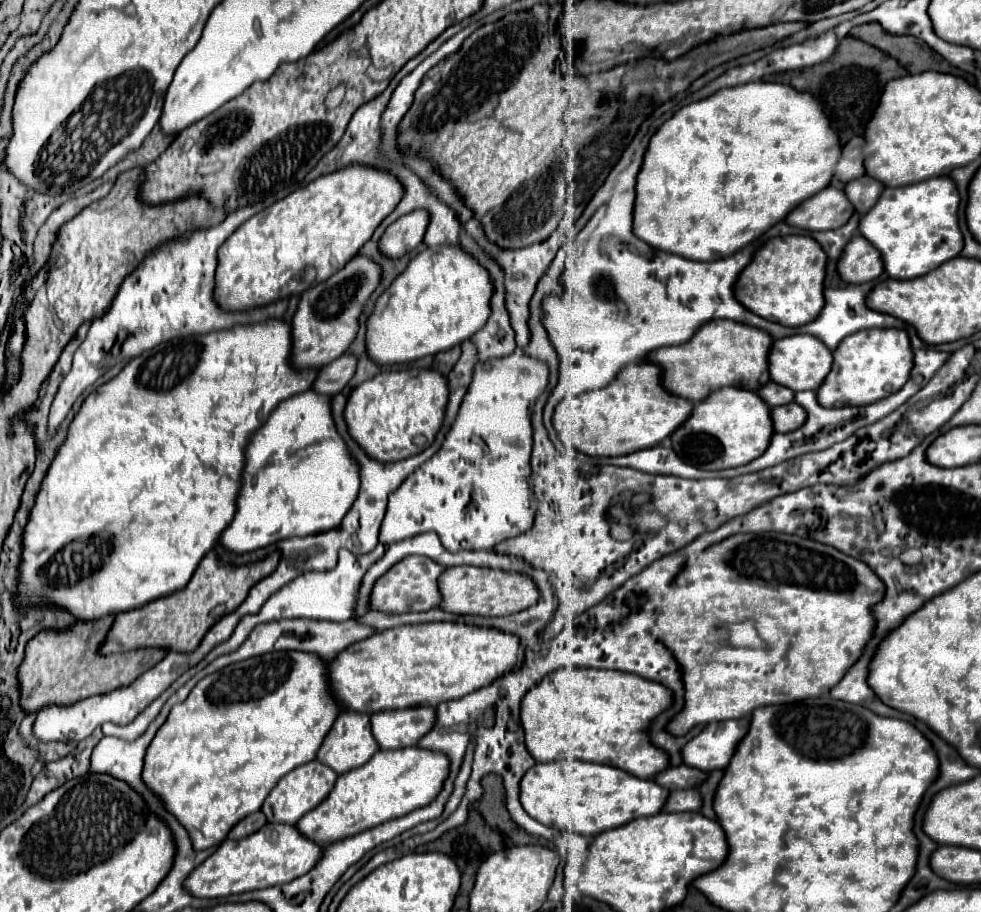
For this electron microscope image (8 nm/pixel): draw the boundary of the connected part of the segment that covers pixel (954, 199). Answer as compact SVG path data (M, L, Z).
M949 176L929 178L915 186L885 188L879 202L861 218L859 230L877 250L881 250L889 278L919 278L959 256L963 250L963 234L957 216L959 202L959 190Z

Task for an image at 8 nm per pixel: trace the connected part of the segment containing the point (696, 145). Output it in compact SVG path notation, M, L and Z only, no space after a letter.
M749 82L743 86L735 86L735 88L723 88L705 100L683 106L651 138L649 148L645 152L643 170L639 172L637 186L635 186L637 198L635 198L635 214L633 214L633 220L635 220L633 232L637 238L641 238L643 242L647 242L653 248L659 248L665 252L675 252L689 260L717 260L717 258L731 256L731 254L743 250L753 240L757 240L761 234L765 234L775 224L783 222L793 208L797 208L799 204L803 204L805 200L809 200L811 196L821 192L823 188L827 188L835 176L835 166L841 160L841 152L843 152L841 140L839 140L837 132L831 128L831 122L823 112L823 106L819 104L819 100L813 94L797 92L793 86L777 84L777 82Z

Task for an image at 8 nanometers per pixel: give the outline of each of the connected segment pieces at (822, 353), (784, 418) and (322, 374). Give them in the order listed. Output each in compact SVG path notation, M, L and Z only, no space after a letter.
M793 334L781 340L773 342L773 348L769 352L769 372L771 372L771 380L779 382L781 386L787 386L795 392L799 390L817 390L823 380L827 378L827 374L831 372L831 364L833 364L833 354L827 346L823 346L823 342L819 342L819 338L811 336L811 334Z
M791 402L787 406L777 406L773 408L773 426L775 426L775 432L791 432L791 430L797 430L799 426L803 426L803 422L807 420L807 412Z
M343 354L335 362L331 362L331 366L319 370L319 380L315 382L313 390L325 396L335 396L353 378L355 370L357 370L357 358L353 354Z

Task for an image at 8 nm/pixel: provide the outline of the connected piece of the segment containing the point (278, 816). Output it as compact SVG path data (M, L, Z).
M319 760L309 762L305 766L299 766L295 770L291 770L291 774L285 774L279 780L279 786L275 786L275 790L271 790L271 794L267 796L267 802L263 804L263 812L267 814L269 822L283 822L283 824L297 824L301 816L305 816L307 812L311 812L313 808L317 808L333 790L337 780L335 770L331 770L329 766L321 764Z

